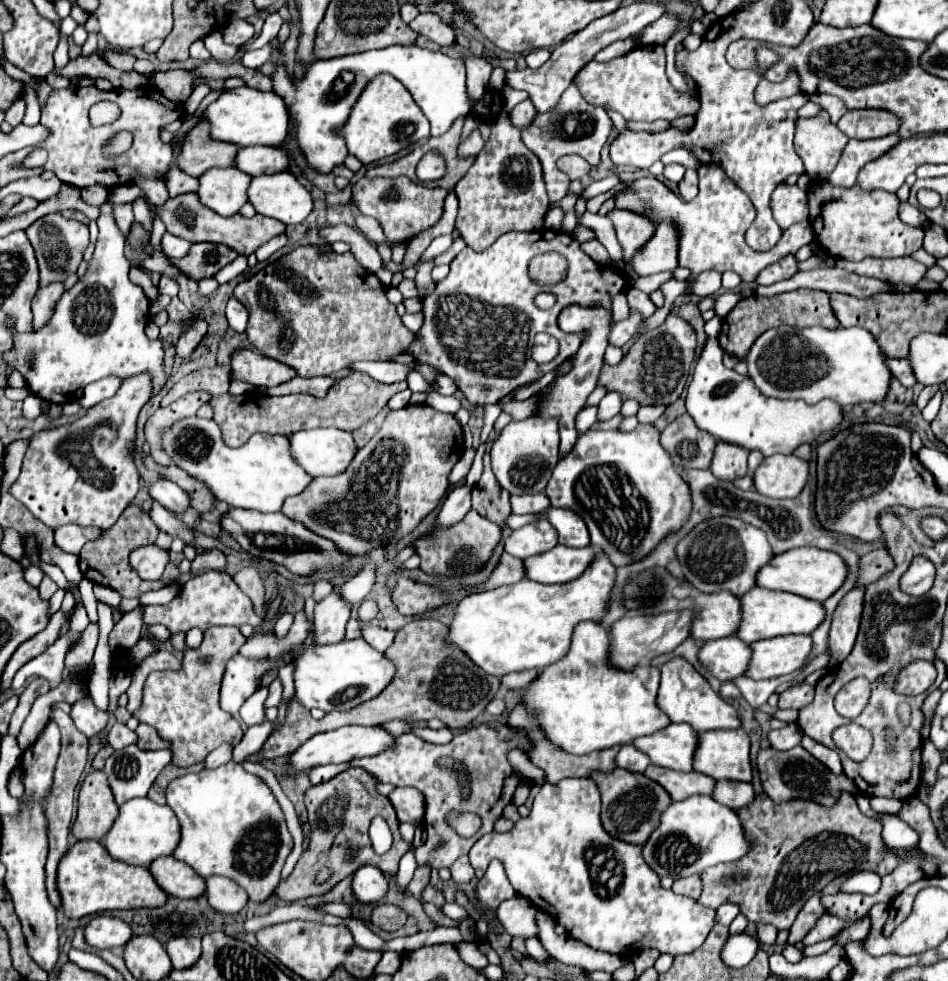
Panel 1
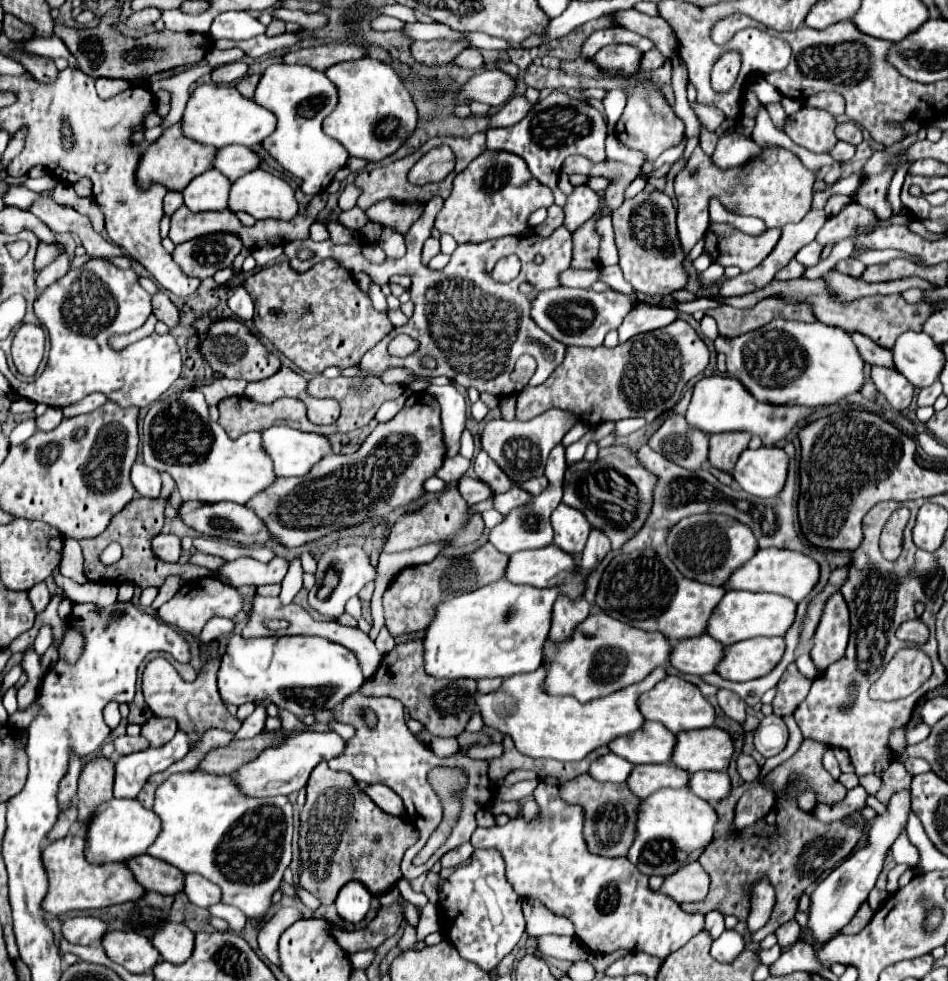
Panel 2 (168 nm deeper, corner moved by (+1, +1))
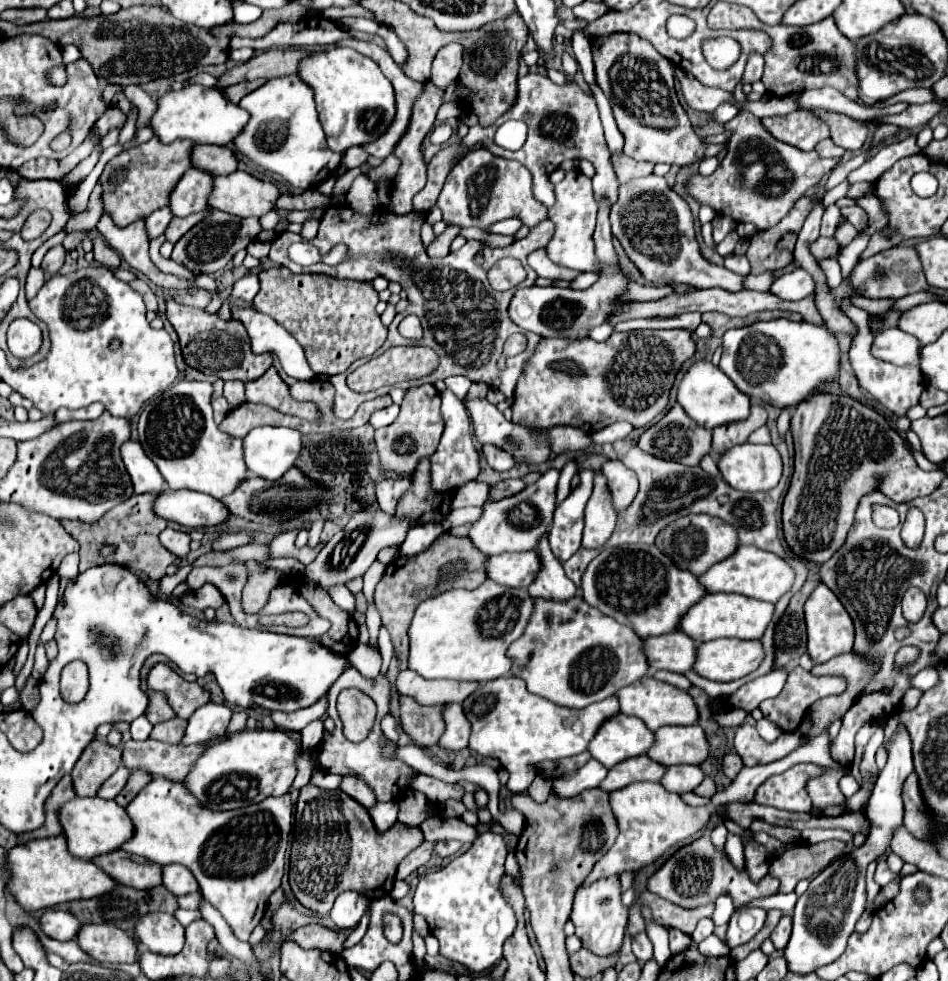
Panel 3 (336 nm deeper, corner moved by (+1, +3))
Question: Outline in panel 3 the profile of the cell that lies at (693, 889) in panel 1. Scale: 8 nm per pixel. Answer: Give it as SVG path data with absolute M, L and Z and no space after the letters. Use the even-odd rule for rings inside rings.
M703 835L703 837L695 839L693 843L681 847L673 857L669 857L665 861L665 865L647 883L647 889L651 893L655 893L675 905L681 905L685 909L713 903L719 897L719 893L723 893L723 891L727 891L733 897L735 907L741 907L751 899L775 895L777 887L779 887L777 879L773 879L769 875L759 885L755 885L755 883L751 883L751 879L747 877L745 871L735 871L731 861L713 849L709 835Z

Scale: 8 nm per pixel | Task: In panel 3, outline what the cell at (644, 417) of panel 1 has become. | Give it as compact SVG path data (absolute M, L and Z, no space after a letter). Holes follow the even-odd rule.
M611 423L609 427L605 427L605 429L601 429L601 431L595 431L593 435L591 435L591 439L593 439L593 443L597 443L597 445L603 445L603 443L615 443L615 441L619 441L619 439L625 439L629 433L631 433L631 425L629 423Z

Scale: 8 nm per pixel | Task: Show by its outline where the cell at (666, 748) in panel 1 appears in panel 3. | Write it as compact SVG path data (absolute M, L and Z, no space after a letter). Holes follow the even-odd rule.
M615 715L601 725L589 753L605 767L613 767L625 759L647 755L655 743L655 733L637 717Z

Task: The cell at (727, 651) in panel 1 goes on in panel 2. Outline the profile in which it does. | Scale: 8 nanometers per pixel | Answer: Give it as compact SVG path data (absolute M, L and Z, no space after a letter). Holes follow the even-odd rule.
M699 635L691 639L681 639L671 647L669 665L681 673L707 675L713 673L717 659L721 659L723 645L709 635Z

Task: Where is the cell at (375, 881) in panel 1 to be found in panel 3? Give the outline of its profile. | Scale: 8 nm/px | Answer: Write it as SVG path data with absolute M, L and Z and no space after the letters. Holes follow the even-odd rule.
M345 891L339 893L335 899L335 905L331 909L331 919L339 929L351 929L359 923L359 919L363 917L367 907L367 899L361 893L353 893L353 891Z

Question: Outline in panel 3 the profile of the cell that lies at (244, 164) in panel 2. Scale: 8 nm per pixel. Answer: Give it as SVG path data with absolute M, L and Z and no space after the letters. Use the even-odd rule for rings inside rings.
M195 145L191 161L193 167L207 171L213 177L229 175L239 167L237 155L229 147L219 147L219 145Z

